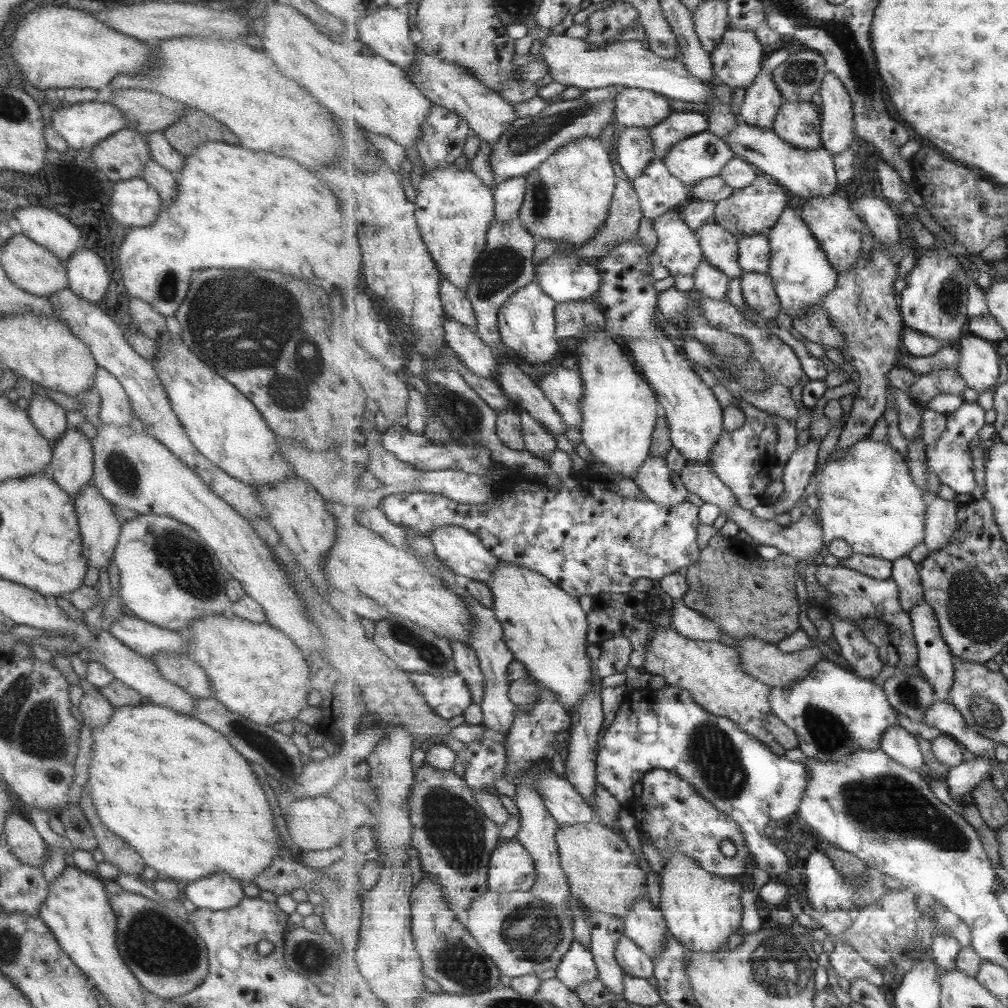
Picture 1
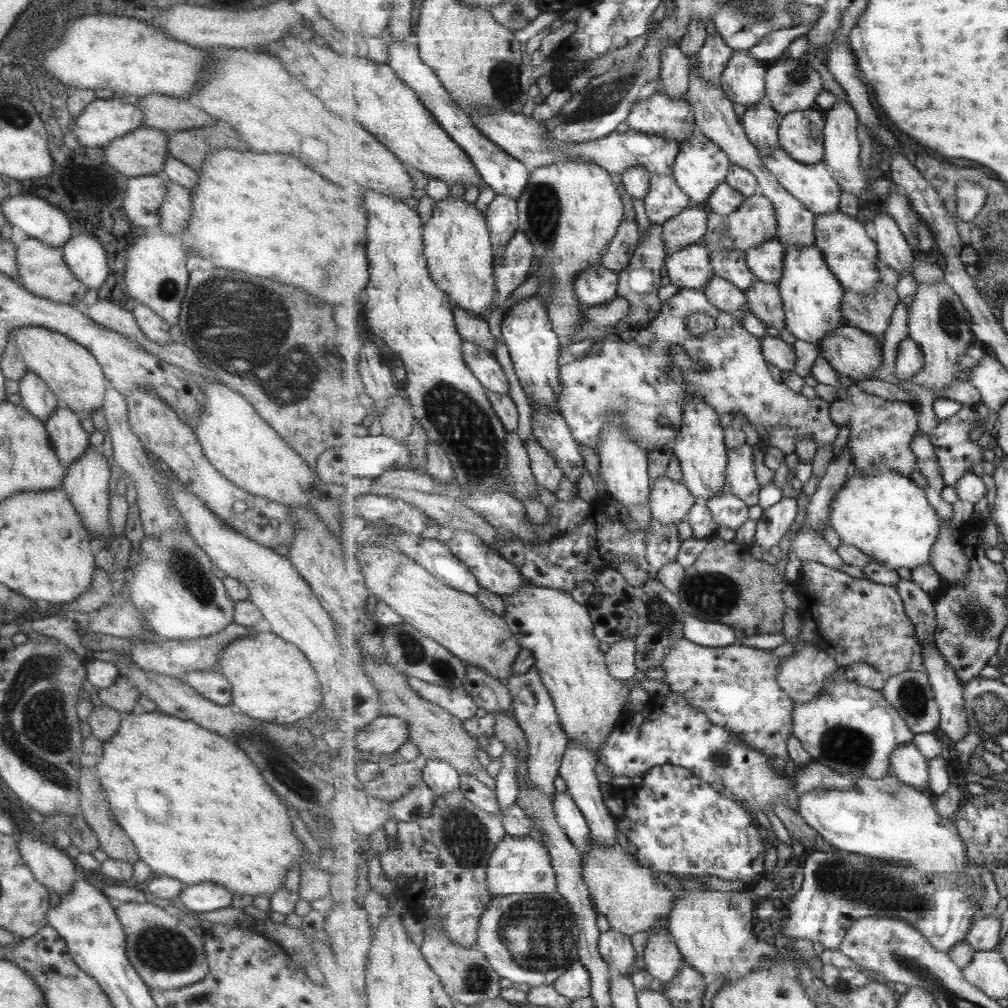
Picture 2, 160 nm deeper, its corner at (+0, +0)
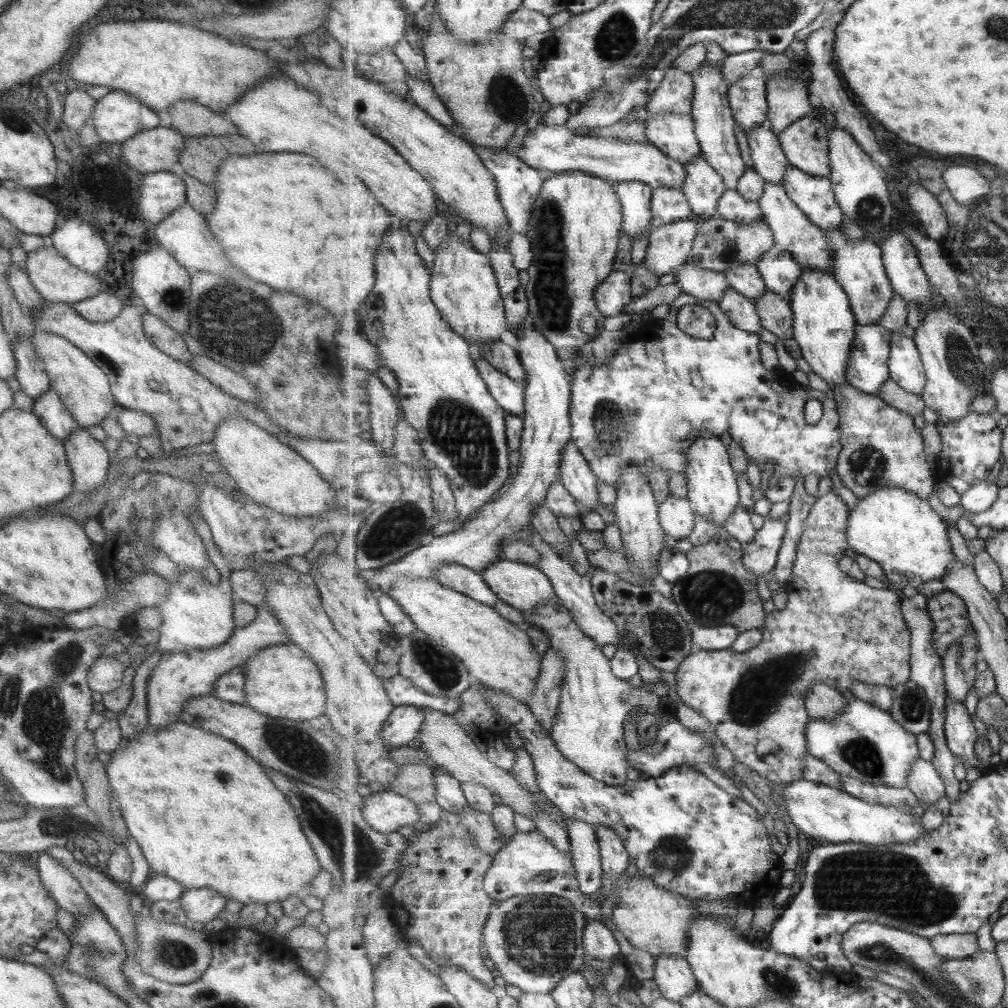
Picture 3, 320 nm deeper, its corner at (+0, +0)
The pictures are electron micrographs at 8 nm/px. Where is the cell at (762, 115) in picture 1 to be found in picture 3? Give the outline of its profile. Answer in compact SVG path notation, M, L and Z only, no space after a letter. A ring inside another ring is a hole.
M767 119L761 126L754 128L747 140L753 169L766 182L782 184L792 164L785 154L779 135L772 131L772 122Z

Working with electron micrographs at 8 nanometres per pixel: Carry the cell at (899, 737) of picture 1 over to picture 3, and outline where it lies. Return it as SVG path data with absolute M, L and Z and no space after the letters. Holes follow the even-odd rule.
M921 757L910 770L908 788L919 797L925 808L932 807L947 795L946 784L937 772L934 761L929 762Z

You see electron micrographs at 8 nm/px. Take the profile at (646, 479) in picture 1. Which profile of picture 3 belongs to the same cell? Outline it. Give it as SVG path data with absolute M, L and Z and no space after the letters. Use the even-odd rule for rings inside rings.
M671 495L660 504L661 524L676 541L689 539L696 525L696 507L689 498Z

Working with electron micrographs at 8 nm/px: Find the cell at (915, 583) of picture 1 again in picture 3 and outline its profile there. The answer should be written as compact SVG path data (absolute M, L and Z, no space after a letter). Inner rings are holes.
M917 593L912 597L903 598L902 611L905 620L908 622L909 628L912 630L912 657L910 660L912 663L912 678L910 680L925 689L927 698L932 702L932 723L928 733L931 735L936 746L936 755L933 761L937 772L939 772L940 777L946 784L948 800L953 803L961 798L962 792L961 788L959 788L959 786L961 786L961 781L955 778L955 772L953 772L953 770L955 770L958 761L953 754L953 751L949 748L946 737L946 706L948 705L945 680L946 672L942 658L934 651L934 648L932 648L934 620L929 616L927 601L927 596L924 596L921 593Z

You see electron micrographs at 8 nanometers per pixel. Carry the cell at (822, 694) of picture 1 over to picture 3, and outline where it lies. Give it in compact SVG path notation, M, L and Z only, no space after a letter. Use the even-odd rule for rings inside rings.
M856 696L848 701L846 711L839 718L812 718L807 736L810 753L815 758L823 760L839 774L875 786L908 788L910 770L920 757L916 733L901 726L891 712Z

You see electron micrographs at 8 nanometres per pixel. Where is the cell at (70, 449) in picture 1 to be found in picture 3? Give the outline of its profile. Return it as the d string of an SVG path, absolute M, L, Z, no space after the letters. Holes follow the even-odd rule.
M51 388L45 390L45 394L41 394L39 398L35 399L31 412L48 433L53 438L57 438L59 442L65 442L65 438L69 438L69 434L77 432L79 429L71 414Z

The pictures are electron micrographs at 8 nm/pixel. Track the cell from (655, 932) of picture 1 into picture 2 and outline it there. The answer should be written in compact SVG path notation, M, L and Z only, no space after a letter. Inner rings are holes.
M658 932L652 934L645 944L643 952L645 970L657 978L662 985L672 982L678 975L678 970L685 965L671 932Z

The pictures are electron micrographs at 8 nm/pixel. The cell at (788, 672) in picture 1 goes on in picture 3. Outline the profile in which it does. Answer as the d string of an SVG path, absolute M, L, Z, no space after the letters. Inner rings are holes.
M817 683L809 689L806 706L811 718L839 718L846 711L848 701L841 692L825 683Z

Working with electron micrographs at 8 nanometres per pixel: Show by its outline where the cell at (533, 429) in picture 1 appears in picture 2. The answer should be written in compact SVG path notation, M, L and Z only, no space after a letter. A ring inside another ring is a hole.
M537 438L527 440L526 448L530 454L532 470L538 486L542 486L549 492L557 492L557 488L561 486L565 474L561 468L557 467L555 459L539 444Z

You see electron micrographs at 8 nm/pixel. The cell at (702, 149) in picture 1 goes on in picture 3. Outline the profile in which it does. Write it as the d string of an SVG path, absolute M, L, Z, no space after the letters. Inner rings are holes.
M703 152L685 166L688 177L682 189L695 218L707 220L716 217L721 197L728 189L724 178L708 163Z

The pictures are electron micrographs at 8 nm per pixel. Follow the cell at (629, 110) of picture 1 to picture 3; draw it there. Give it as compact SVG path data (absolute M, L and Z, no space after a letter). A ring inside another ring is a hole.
M691 113L654 114L648 120L646 133L653 145L681 164L693 162L702 154L696 135L696 121Z

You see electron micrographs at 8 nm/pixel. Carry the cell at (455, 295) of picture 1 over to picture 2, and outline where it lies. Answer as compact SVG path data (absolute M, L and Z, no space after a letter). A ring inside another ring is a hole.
M453 304L453 308L459 334L464 340L468 340L481 348L486 348L491 353L495 352L497 342L500 340L491 334L487 320L463 310L456 304Z

